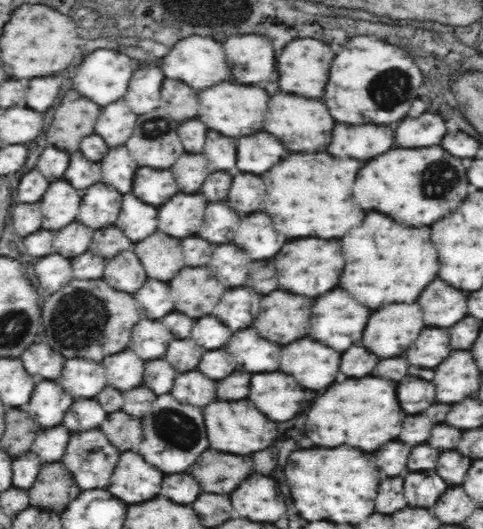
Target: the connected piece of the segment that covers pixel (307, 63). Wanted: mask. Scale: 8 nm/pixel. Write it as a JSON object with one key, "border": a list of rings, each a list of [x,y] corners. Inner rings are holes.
{"border":[[[302,38],[302,40],[290,42],[278,58],[280,88],[284,92],[292,92],[292,94],[306,96],[306,98],[322,98],[332,60],[340,50],[342,46],[338,44],[322,44],[320,40],[314,40],[314,38]]]}

